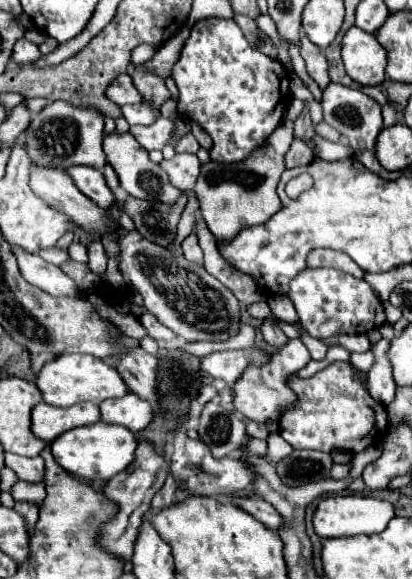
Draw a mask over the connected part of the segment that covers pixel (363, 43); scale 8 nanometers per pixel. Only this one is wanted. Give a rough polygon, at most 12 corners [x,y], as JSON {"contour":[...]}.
{"contour":[[352,27],[342,39],[346,73],[360,85],[386,79],[386,51]]}

